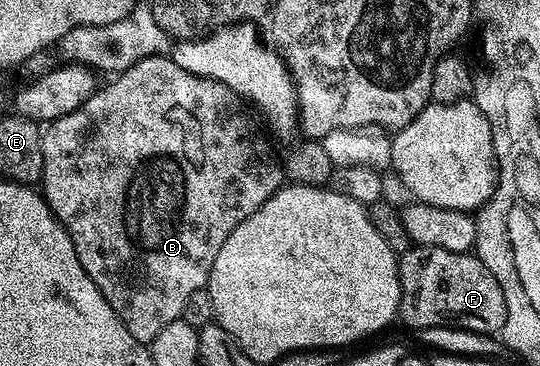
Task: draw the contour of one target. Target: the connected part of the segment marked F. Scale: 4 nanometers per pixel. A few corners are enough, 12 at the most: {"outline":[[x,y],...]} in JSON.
{"outline":[[472,252],[400,254],[399,321],[500,334],[499,279]]}

